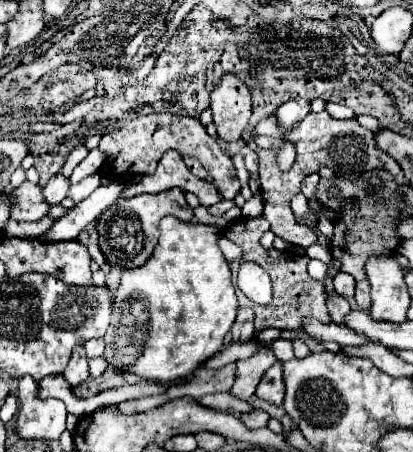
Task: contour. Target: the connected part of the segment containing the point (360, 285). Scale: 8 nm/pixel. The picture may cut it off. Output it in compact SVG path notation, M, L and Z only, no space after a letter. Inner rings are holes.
M366 279L356 283L356 295L354 295L354 299L356 299L356 305L360 309L364 309L364 311L370 309L370 283Z

